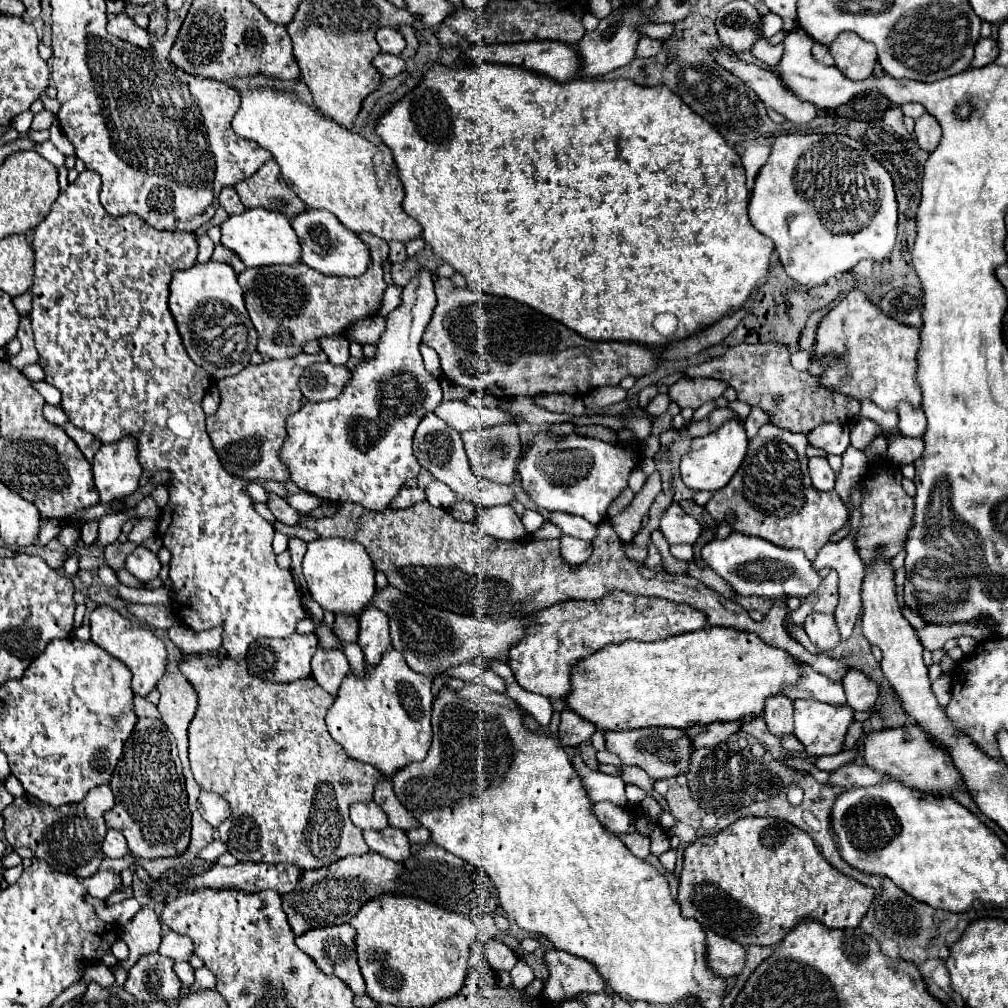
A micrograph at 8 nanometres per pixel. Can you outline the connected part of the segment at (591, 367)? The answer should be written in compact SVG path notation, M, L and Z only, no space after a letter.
M448 277L434 281L434 293L438 305L422 341L438 353L444 375L470 391L484 391L494 397L534 397L542 393L584 397L590 389L618 385L626 375L642 377L660 365L658 349L636 343L588 341L528 305L458 289Z

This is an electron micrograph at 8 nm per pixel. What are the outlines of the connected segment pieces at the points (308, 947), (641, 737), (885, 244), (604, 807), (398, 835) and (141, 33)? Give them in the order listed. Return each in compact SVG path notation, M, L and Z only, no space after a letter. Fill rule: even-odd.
M348 923L344 925L332 925L332 927L318 927L318 929L308 929L306 933L296 937L296 945L314 959L314 963L328 975L336 975L340 977L352 991L354 995L364 995L366 993L366 985L358 967L358 959L356 959L356 929Z
M652 727L636 731L606 731L606 749L622 759L622 765L636 765L644 769L650 779L672 779L680 771L688 769L688 759L692 753L692 743L680 729Z
M780 135L780 137L776 137L768 161L764 163L764 167L756 175L752 197L750 197L750 203L748 203L748 217L750 217L750 223L752 223L754 229L758 229L762 235L766 235L774 241L776 251L780 255L780 261L782 261L788 277L792 277L796 283L800 283L804 287L816 287L816 285L822 285L828 277L834 277L838 273L846 273L860 259L882 261L892 251L892 247L896 243L898 213L896 213L896 195L894 195L892 177L858 141L854 141L846 135L830 135L830 137L824 137L824 135Z
M610 801L594 803L592 811L598 817L598 821L604 823L614 833L632 833L634 831L634 819L628 815L628 811Z
M386 827L382 831L364 831L364 841L370 851L380 853L392 861L408 859L412 855L406 833L396 827Z
M118 13L114 17L110 17L108 21L108 33L122 39L122 41L128 41L128 43L134 43L142 49L148 49L150 47L150 35L146 29L134 25L134 21L124 15L124 13Z

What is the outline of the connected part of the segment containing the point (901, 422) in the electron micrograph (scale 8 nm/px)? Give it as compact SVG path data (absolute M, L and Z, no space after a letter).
M900 403L898 411L898 435L922 437L926 431L926 417L922 407L912 407L910 403Z

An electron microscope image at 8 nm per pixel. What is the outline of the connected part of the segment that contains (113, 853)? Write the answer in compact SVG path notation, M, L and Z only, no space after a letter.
M110 829L110 831L106 833L106 837L104 837L102 851L104 851L106 857L112 857L112 859L116 859L116 857L124 857L124 855L128 853L128 845L126 845L124 835L122 835L120 831Z

